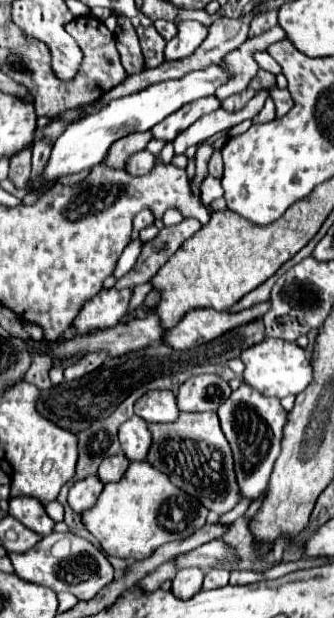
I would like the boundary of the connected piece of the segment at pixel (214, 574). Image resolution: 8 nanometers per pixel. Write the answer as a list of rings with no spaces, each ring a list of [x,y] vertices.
[[[210,569],[204,575],[204,589],[216,589],[228,585],[228,571],[226,569]]]

